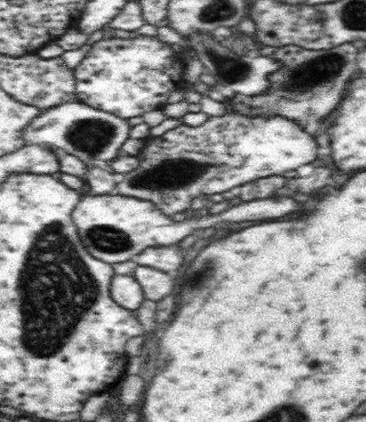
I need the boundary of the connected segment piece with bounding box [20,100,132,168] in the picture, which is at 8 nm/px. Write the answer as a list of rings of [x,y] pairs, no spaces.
[[[78,100],[47,109],[40,116],[32,118],[20,132],[24,144],[46,145],[62,149],[83,160],[89,168],[101,165],[103,161],[117,158],[118,150],[128,140],[131,125],[127,119],[101,112]]]

